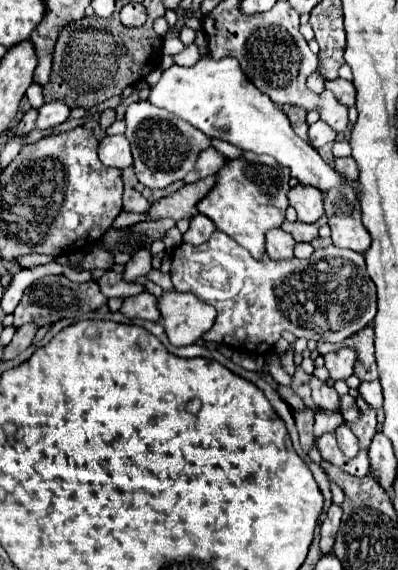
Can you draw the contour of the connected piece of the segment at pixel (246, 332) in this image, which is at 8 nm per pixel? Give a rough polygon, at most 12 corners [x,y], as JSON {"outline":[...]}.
{"outline":[[224,232],[172,252],[218,312],[206,342],[268,354],[376,316],[364,256],[252,258]]}

